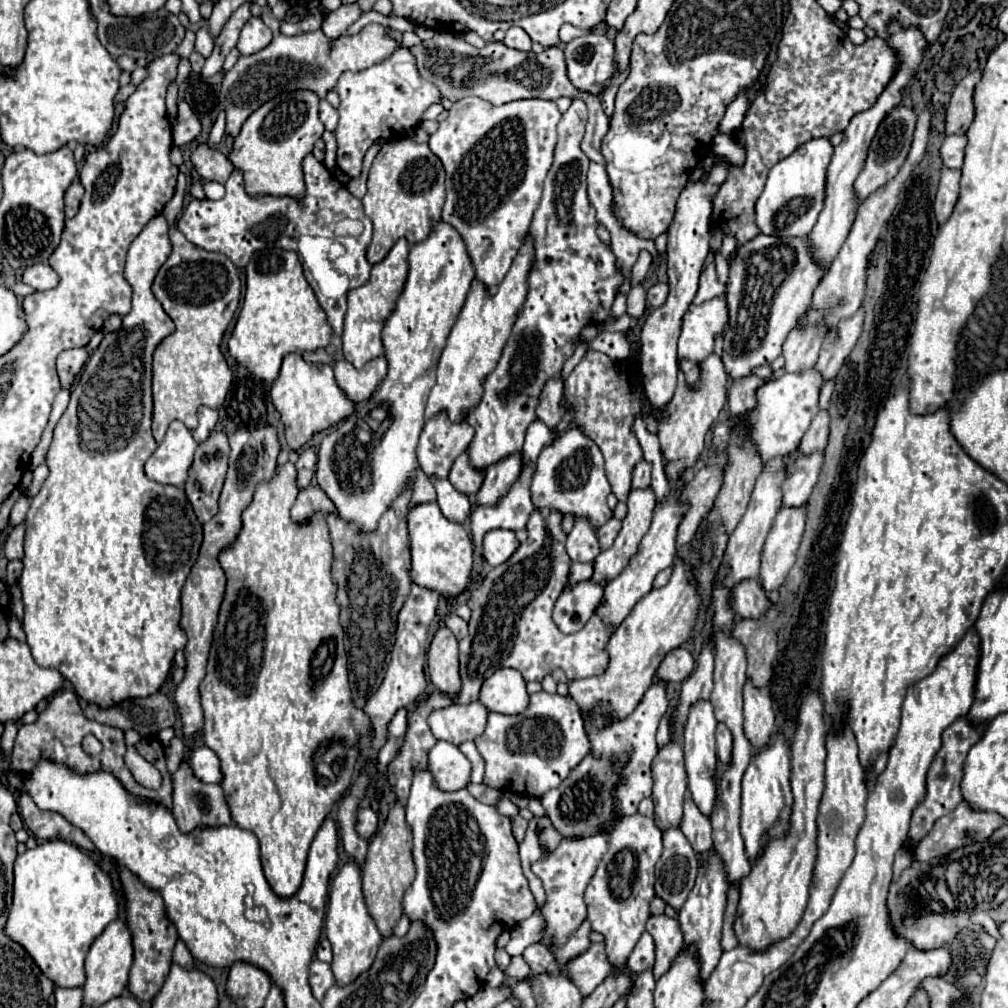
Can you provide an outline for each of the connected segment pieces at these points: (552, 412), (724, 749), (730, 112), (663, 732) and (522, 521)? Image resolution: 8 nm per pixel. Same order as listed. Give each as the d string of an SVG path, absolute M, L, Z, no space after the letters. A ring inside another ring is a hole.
M561 375L549 379L541 391L539 397L539 405L537 405L537 415L543 423L547 423L549 427L555 427L559 423L559 419L565 413L565 405L563 405L563 379Z
M717 725L717 757L721 763L729 763L729 749L733 747L733 735L729 733L727 725Z
M749 91L741 93L741 97L737 97L737 101L733 101L733 105L729 105L725 117L721 119L721 133L735 133L739 127L741 127L741 121L745 117L745 111L747 111L747 105L749 105Z
M676 699L669 700L669 707L659 722L659 727L656 733L658 749L667 745L669 741L669 719L677 703L678 701Z
M525 463L523 469L521 469L521 475L509 487L509 491L505 493L505 497L501 497L495 505L487 505L487 507L485 505L477 505L471 511L469 521L471 521L471 537L473 537L473 545L475 545L471 585L481 583L481 573L483 573L483 567L485 567L485 557L483 557L483 537L485 537L485 533L489 533L493 529L509 529L509 531L525 529L529 515L535 511L535 505L531 501L531 479L533 479L533 475L535 475L535 463Z

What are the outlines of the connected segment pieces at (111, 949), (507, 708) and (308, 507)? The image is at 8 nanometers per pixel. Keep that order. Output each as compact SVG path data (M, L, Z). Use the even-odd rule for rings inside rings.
M113 921L105 927L105 931L95 939L91 945L87 959L85 959L85 971L87 981L83 985L85 989L85 1001L83 1005L101 1005L101 1001L109 1001L109 997L119 997L129 981L129 969L133 963L133 943L131 943L131 931L125 925L125 921Z
M497 669L481 687L479 701L489 709L505 715L523 713L529 705L525 681L517 669Z
M313 483L313 485L305 487L305 489L299 493L299 497L297 497L291 513L293 513L293 519L295 519L295 521L305 521L307 517L311 517L311 515L317 513L317 511L321 511L321 513L333 513L333 511L335 511L335 505L333 505L333 501L321 491L321 487Z

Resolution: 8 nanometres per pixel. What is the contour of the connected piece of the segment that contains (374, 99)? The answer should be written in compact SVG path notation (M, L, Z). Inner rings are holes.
M397 47L391 57L371 65L369 69L343 73L335 85L335 91L341 99L339 125L335 131L337 167L351 177L359 177L363 155L375 139L379 139L379 135L389 141L411 135L419 125L419 117L433 103L441 103L439 89L419 75L415 57L407 47Z

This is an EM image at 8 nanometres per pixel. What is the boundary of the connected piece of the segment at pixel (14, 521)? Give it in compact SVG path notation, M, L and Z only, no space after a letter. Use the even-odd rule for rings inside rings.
M19 497L17 503L13 505L11 509L11 515L9 515L9 525L15 527L19 523L25 521L25 515L27 515L27 509L29 509L29 497Z

